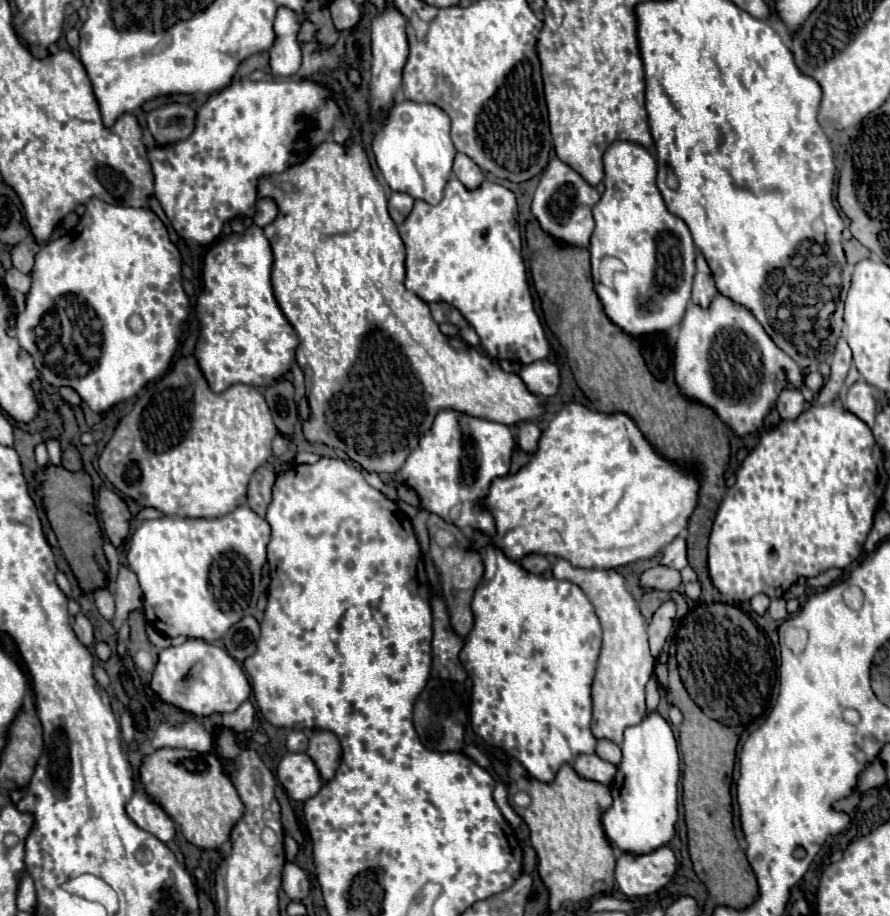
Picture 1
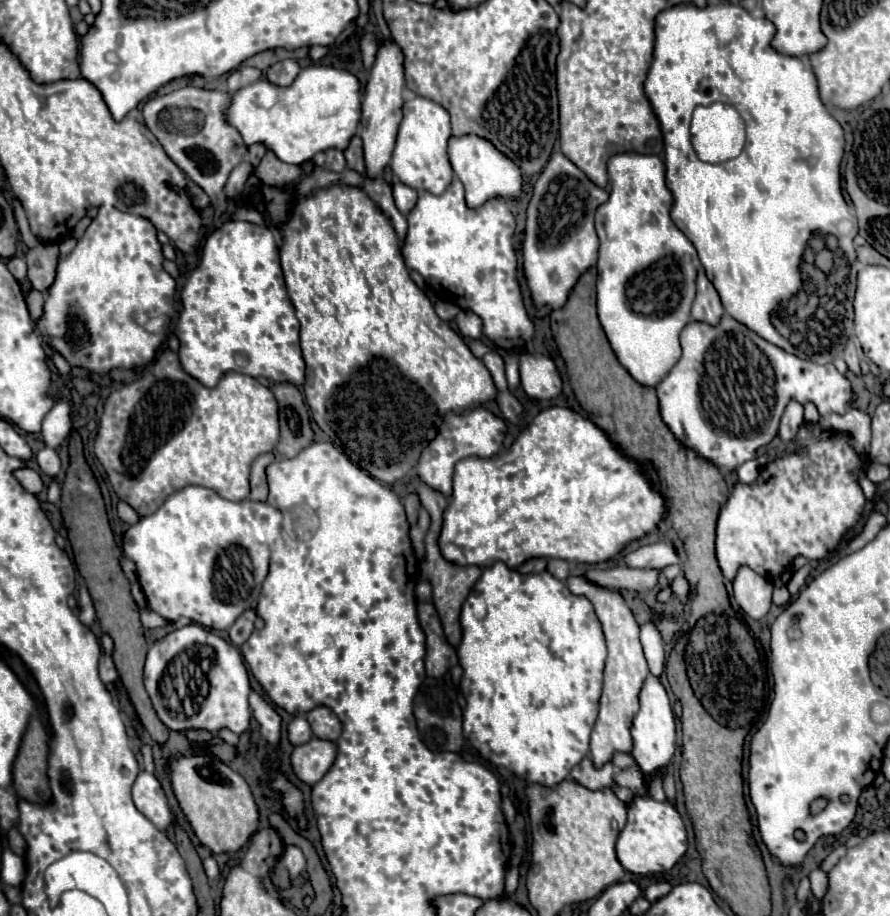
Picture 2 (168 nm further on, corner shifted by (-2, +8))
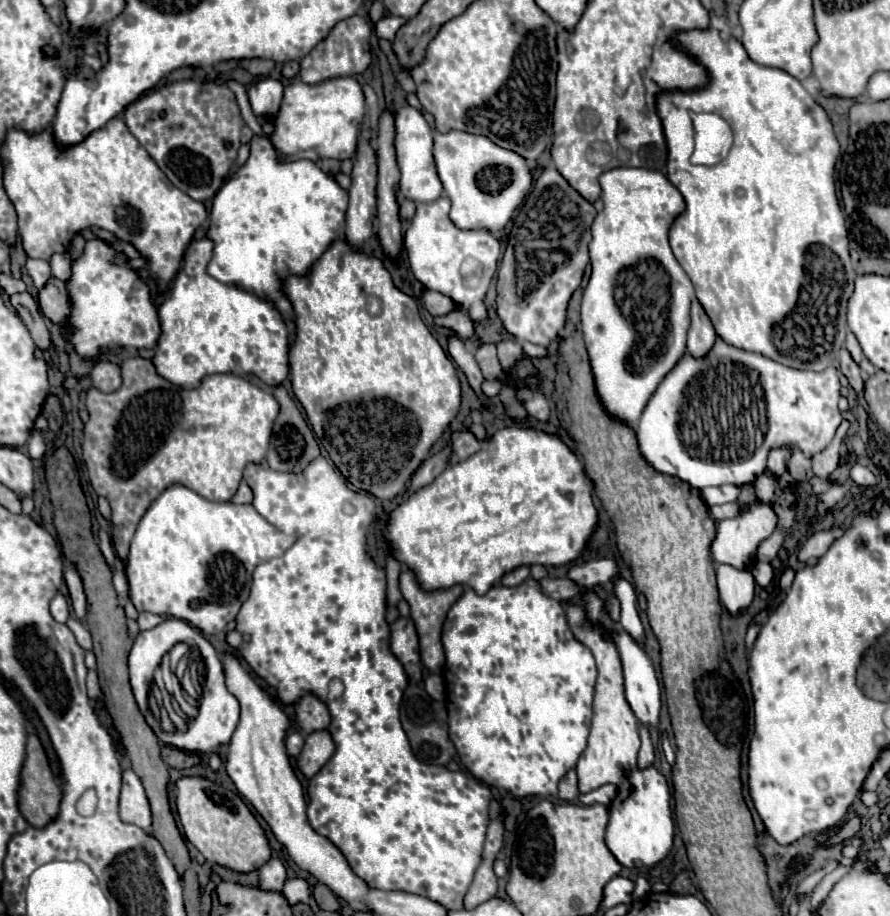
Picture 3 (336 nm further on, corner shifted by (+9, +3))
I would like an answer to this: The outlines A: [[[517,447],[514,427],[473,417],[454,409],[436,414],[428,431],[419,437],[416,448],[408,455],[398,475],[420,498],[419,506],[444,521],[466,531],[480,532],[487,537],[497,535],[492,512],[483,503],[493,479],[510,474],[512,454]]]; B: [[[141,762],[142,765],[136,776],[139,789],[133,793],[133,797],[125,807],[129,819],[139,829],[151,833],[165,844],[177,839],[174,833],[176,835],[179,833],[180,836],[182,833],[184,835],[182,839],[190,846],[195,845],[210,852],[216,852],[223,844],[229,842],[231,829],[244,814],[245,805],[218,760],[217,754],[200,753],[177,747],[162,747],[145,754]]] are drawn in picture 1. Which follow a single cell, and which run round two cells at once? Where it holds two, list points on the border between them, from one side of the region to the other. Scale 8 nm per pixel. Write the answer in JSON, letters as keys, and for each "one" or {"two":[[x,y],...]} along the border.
{"A":"one","B":{"two":[[139,789],[145,792],[169,816],[179,832]]}}

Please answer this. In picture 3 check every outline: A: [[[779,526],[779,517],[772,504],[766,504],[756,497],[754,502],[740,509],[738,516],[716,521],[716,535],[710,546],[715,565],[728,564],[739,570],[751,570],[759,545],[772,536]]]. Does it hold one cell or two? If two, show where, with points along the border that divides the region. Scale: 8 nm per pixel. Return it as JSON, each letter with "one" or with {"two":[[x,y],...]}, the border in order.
{"A":"one"}

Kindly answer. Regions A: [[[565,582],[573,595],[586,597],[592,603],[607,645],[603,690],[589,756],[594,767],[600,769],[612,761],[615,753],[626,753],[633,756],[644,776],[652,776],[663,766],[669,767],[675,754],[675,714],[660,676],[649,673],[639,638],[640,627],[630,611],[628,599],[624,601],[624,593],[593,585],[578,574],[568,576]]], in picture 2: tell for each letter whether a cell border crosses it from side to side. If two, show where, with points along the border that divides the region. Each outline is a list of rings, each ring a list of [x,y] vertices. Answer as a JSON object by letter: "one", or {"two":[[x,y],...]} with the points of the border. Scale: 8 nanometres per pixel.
{"A":{"two":[[648,671],[637,697],[637,713],[630,722],[630,734],[632,737],[631,754]]}}

